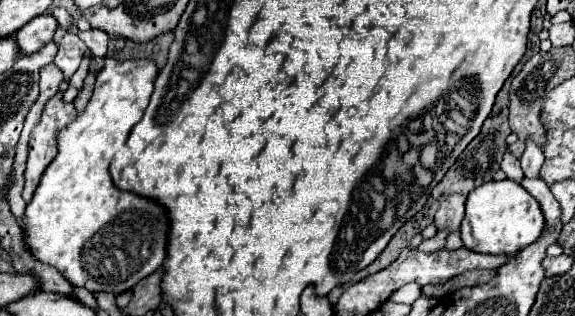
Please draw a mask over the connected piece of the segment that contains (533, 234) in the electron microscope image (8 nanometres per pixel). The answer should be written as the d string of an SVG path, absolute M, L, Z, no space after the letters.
M502 180L502 182L486 182L478 186L466 198L466 216L462 220L460 236L468 250L496 256L512 256L538 240L544 230L544 216L538 200L530 196L518 182Z

